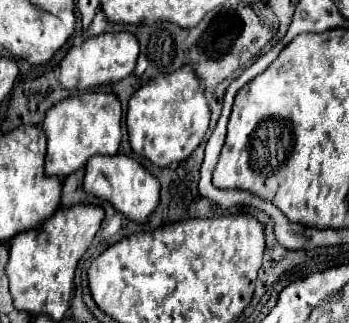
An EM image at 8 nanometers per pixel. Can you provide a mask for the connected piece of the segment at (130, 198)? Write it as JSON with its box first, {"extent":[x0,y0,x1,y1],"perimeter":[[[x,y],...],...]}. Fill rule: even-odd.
{"extent":[82,152,160,222],"perimeter":[[[122,152],[116,156],[92,156],[92,160],[86,164],[82,188],[86,194],[108,200],[118,212],[134,222],[146,222],[148,216],[156,210],[160,198],[160,182],[136,158],[130,158]]]}

